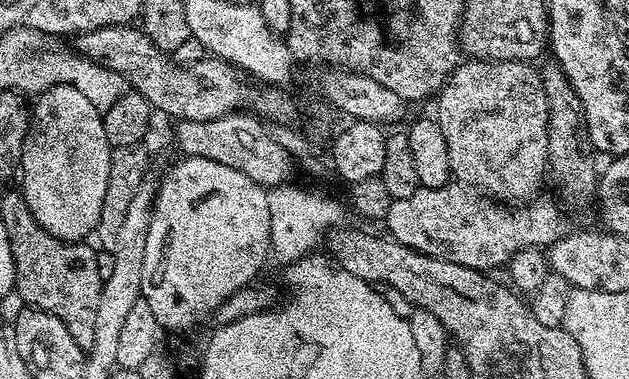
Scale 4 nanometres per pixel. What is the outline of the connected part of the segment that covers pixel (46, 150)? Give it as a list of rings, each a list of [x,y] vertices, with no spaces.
[[[53,86],[37,95],[30,116],[30,127],[22,145],[20,189],[32,216],[52,236],[65,242],[80,242],[98,229],[100,212],[104,208],[104,192],[108,188],[110,141],[104,136],[102,114],[92,108],[92,100],[71,86]]]

